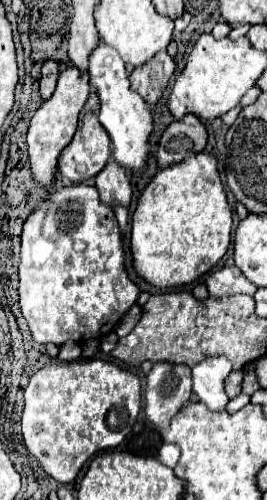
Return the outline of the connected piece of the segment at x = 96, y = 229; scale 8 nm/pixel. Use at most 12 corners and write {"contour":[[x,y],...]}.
{"contour":[[95,186],[23,222],[19,306],[39,344],[114,330],[139,288]]}

